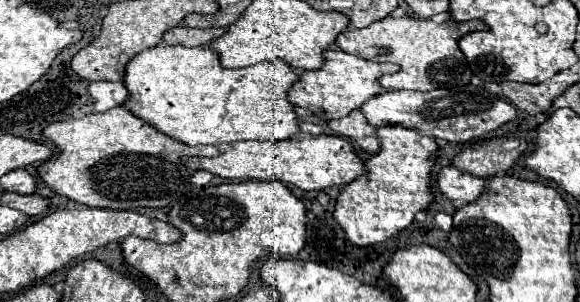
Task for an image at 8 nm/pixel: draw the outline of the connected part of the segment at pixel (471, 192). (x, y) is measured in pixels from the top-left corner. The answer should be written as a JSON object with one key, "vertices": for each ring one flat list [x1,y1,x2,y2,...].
{"vertices":[[446,166,438,172,436,184,438,184,440,194,444,198,448,198,450,202,456,202,456,206,472,202,484,190,482,178,476,178,472,174,456,170,452,166]]}

